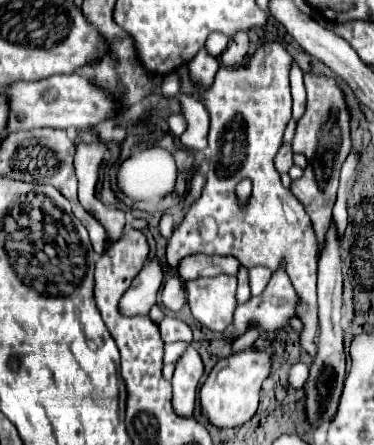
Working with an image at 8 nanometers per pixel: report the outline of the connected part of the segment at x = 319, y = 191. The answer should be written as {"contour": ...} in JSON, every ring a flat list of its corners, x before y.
{"contour":[[306,72,304,84,306,84,306,92,308,92,308,106,306,106,306,114,298,120,292,148,296,152,302,152,308,158,308,166,304,170,304,176,292,182,290,190,302,202,306,214,312,220,312,228,318,238,318,256,320,256,324,250,326,232,328,232,330,220,332,220,332,206,336,202,340,166,346,160,348,152,352,150,352,138,350,138,352,116,346,106,344,92,334,78]]}

